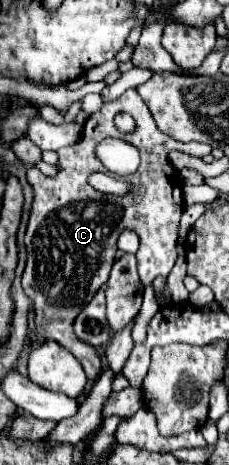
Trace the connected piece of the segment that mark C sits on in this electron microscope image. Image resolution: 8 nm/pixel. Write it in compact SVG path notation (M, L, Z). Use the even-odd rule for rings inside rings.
M127 89L119 99L105 103L101 111L85 121L79 143L57 153L57 177L45 177L37 167L27 169L27 181L33 187L33 205L25 233L27 265L21 285L33 303L37 333L45 339L55 339L69 349L79 359L89 379L99 375L101 359L91 345L77 339L73 333L73 319L107 281L117 251L117 235L127 227L139 233L141 247L137 251L137 265L143 287L151 285L155 277L167 277L177 261L177 225L185 203L181 197L179 173L167 163L167 153L173 149L199 159L211 153L211 145L181 143L165 137L165 133L157 129L157 123L141 95L135 89ZM117 113L129 113L135 119L137 129L133 133L121 133L113 121ZM105 137L129 139L133 145L143 145L139 169L125 177L135 189L125 197L103 195L87 183L91 171L105 171L95 155L95 147Z

